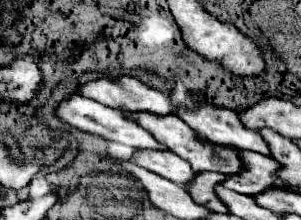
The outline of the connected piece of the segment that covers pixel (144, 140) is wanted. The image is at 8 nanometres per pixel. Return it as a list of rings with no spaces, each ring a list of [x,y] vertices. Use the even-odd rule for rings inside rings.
[[[71,94],[67,96],[65,100],[59,102],[59,106],[55,108],[55,116],[67,124],[67,126],[73,126],[77,130],[83,130],[83,132],[89,132],[89,134],[97,134],[105,140],[111,140],[111,142],[119,142],[119,144],[125,144],[125,146],[131,146],[131,148],[165,148],[163,144],[159,144],[151,134],[147,134],[147,130],[143,130],[141,126],[137,126],[135,122],[127,120],[123,116],[121,110],[115,110],[115,108],[109,108],[109,106],[103,106],[95,100],[89,100],[89,98],[83,98],[79,94]]]

